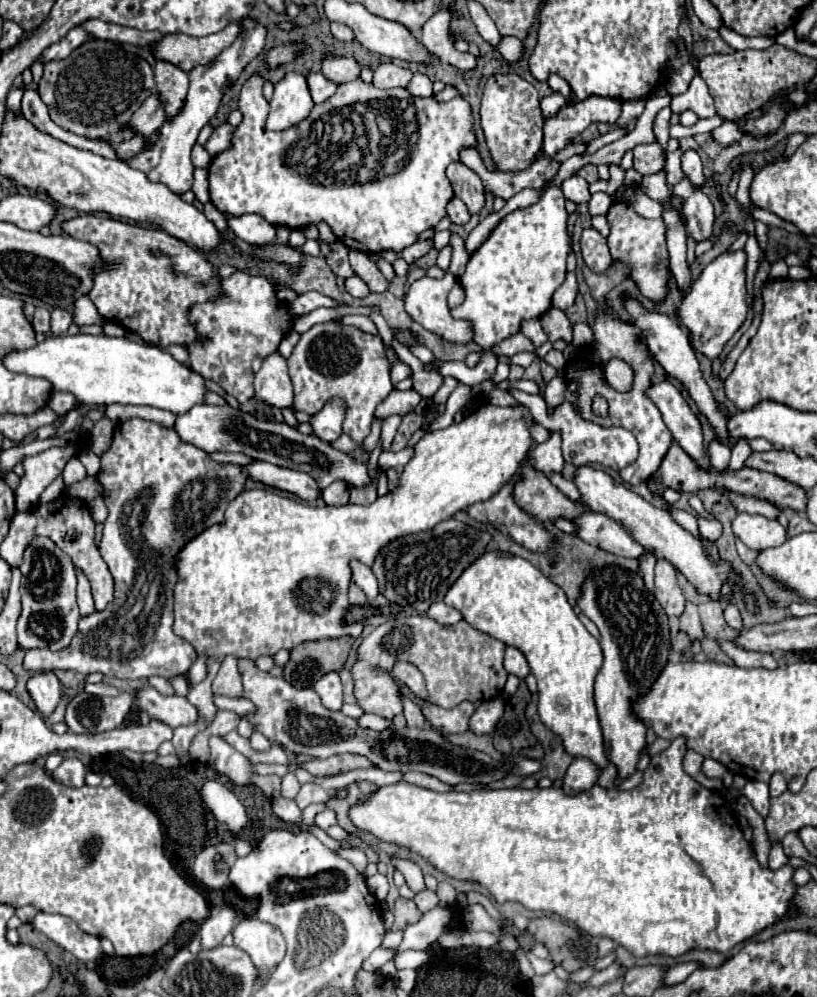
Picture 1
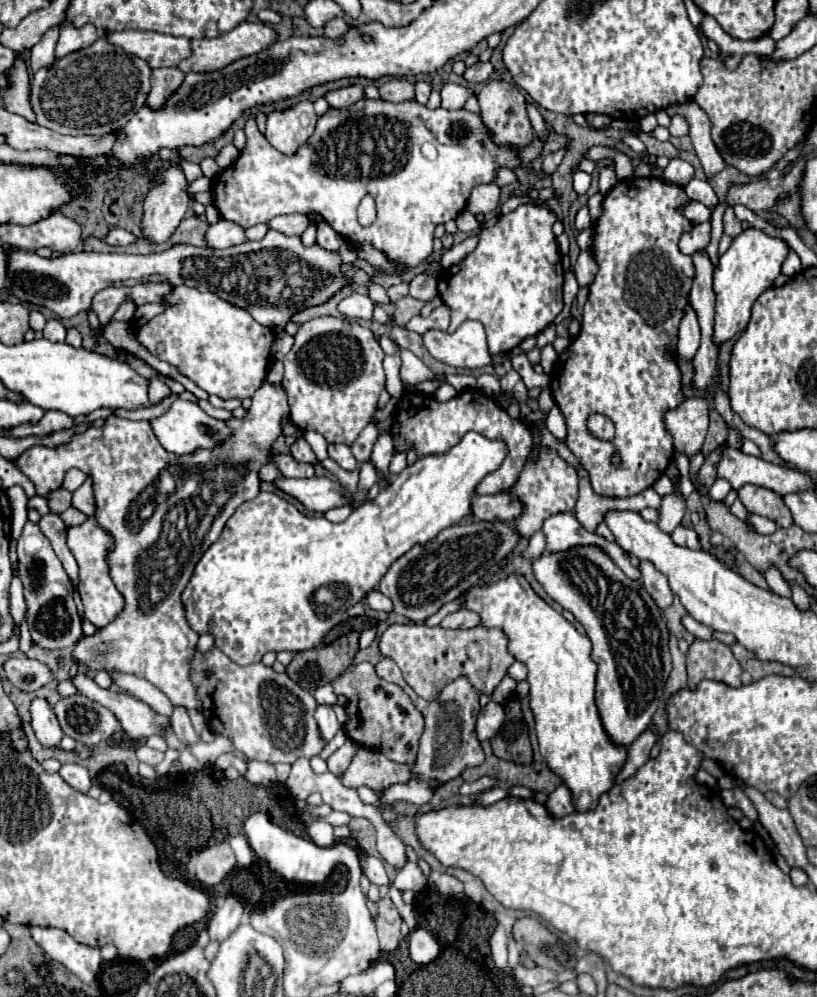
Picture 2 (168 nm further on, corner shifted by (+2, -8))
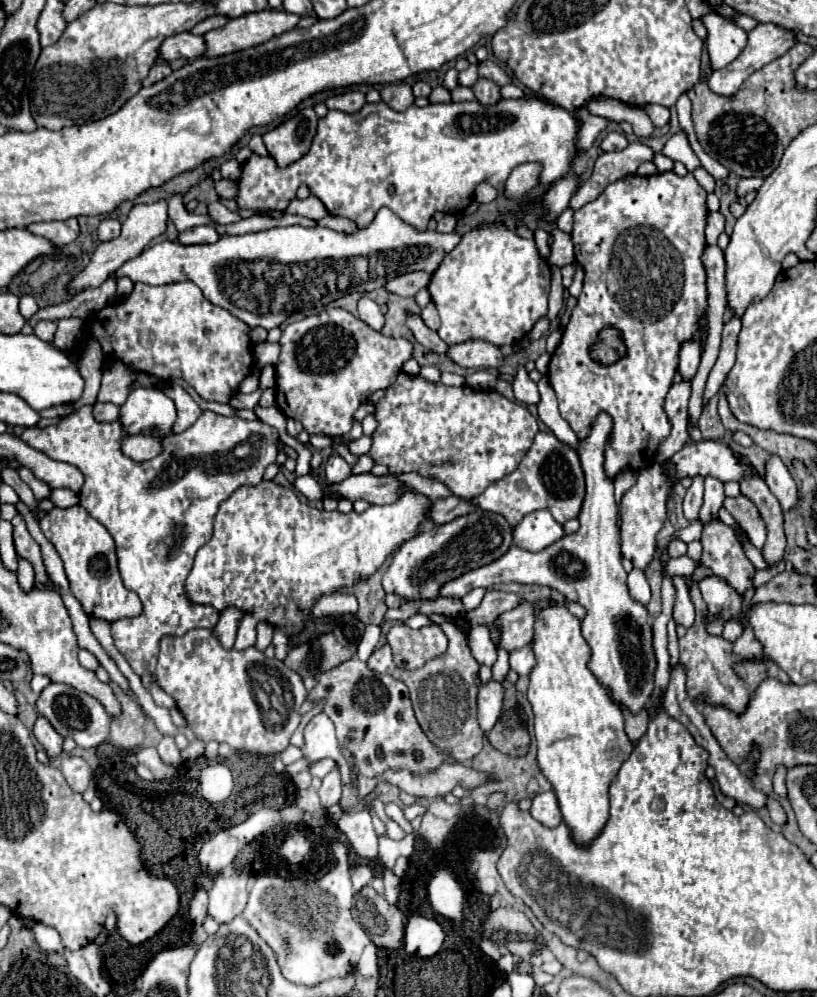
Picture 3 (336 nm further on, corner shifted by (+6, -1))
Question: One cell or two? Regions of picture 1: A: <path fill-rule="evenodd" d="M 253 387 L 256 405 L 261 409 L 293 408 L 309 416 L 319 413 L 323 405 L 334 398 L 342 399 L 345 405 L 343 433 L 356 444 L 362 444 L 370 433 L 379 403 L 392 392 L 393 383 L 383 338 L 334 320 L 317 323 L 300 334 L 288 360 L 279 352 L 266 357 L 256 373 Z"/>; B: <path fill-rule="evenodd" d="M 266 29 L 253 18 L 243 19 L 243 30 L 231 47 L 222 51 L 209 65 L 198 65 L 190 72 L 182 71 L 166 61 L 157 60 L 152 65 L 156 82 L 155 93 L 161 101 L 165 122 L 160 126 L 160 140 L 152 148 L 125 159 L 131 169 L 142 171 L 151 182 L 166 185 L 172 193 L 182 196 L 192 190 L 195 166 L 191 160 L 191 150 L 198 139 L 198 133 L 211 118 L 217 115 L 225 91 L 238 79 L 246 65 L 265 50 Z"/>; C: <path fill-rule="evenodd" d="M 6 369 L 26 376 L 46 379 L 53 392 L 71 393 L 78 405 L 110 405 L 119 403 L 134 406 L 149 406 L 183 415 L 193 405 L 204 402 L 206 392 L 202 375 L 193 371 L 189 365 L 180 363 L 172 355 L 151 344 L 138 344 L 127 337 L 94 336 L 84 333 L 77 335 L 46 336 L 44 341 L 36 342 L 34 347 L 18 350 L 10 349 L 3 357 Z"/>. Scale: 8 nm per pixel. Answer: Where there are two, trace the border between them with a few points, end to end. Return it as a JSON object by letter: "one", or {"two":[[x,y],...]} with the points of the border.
{"A":{"two":[[287,360],[287,373],[293,389],[293,407]]},"B":{"two":[[188,72],[188,87],[184,104],[173,117],[165,122]]},"C":"one"}

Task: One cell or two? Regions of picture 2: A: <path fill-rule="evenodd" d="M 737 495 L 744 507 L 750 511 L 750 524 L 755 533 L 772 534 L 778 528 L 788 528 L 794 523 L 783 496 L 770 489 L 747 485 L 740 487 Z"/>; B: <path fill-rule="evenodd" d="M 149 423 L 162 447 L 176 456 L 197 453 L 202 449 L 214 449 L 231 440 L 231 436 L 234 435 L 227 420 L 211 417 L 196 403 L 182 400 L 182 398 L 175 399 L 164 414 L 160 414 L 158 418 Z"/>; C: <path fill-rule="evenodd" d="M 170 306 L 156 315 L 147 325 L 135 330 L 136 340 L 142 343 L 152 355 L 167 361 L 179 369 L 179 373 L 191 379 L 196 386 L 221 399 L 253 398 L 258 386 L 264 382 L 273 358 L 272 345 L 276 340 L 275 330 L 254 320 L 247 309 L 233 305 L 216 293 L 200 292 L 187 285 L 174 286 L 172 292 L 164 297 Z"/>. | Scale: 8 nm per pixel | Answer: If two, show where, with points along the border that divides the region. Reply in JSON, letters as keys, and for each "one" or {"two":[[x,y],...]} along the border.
{"A":{"two":[[750,514],[755,513],[770,518],[779,527]]},"B":"one","C":"one"}

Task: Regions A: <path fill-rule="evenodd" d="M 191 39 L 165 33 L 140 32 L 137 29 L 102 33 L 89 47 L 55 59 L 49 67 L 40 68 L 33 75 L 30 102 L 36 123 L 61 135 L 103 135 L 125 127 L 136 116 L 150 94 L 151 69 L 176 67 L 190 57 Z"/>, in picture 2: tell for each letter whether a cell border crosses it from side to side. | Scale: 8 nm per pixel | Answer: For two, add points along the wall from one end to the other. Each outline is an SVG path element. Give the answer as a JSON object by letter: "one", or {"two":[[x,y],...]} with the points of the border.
{"A":{"two":[[102,34],[112,44],[121,47],[133,55],[139,56],[151,68]]}}

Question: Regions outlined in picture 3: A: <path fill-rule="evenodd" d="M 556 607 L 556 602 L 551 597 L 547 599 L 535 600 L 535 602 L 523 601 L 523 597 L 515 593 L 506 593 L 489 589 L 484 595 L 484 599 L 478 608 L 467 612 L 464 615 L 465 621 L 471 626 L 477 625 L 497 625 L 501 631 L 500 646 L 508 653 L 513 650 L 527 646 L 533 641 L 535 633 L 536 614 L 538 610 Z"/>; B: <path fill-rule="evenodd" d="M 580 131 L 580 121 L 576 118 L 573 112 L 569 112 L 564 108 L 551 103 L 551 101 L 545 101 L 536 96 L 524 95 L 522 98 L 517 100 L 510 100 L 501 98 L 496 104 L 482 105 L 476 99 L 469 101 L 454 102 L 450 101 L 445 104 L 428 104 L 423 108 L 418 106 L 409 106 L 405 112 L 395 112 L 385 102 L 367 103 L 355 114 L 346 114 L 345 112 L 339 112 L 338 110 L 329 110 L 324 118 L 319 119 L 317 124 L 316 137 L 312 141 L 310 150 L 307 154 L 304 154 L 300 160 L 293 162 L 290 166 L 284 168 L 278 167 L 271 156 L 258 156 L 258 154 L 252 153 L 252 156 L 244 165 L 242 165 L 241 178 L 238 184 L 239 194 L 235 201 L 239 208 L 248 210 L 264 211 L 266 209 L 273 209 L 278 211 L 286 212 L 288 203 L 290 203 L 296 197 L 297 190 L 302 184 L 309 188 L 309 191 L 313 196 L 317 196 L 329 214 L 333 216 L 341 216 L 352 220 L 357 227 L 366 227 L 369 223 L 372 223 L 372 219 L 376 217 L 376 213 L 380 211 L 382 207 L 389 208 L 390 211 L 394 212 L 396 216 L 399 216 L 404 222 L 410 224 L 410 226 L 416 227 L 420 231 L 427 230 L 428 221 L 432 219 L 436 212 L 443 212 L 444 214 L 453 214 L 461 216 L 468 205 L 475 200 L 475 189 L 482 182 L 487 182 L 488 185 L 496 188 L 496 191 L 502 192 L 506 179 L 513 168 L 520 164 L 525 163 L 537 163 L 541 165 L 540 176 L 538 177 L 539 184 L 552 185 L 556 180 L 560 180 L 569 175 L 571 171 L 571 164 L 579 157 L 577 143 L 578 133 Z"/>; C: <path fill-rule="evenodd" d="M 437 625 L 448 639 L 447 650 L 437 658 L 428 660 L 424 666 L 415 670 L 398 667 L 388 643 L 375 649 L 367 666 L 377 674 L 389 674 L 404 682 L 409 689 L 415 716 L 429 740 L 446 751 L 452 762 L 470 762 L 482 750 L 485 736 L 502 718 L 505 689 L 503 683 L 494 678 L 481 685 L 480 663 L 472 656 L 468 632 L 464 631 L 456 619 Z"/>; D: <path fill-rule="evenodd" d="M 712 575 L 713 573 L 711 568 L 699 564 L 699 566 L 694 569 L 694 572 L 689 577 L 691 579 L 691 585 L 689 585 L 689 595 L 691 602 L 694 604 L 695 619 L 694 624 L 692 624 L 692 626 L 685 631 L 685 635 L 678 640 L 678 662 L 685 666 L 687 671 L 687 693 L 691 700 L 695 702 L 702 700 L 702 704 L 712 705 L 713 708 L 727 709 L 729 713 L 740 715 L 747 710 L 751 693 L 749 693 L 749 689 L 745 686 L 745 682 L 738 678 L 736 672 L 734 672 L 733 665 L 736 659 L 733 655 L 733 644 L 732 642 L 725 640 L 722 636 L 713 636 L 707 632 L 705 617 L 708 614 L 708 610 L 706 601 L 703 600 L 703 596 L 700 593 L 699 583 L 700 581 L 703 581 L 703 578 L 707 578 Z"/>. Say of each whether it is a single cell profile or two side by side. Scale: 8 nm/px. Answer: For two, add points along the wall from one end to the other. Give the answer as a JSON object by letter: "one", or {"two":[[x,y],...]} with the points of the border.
{"A":{"two":[[522,600],[515,607],[504,611],[494,623]]},"B":"one","C":{"two":[[480,684],[476,697],[476,721],[485,735]]},"D":"one"}

